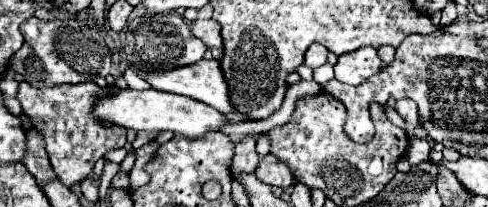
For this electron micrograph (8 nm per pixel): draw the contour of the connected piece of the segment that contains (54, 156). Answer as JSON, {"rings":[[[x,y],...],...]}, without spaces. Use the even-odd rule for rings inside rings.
{"rings":[[[23,81],[19,85],[17,99],[21,101],[23,111],[31,117],[33,125],[45,135],[47,153],[51,165],[65,187],[73,187],[81,183],[93,169],[95,161],[105,157],[113,149],[121,149],[127,143],[127,129],[117,125],[99,123],[91,111],[93,103],[101,95],[109,95],[115,91],[115,85],[99,87],[97,83],[77,83],[77,85],[57,85],[57,87],[33,87],[31,83]]]}

